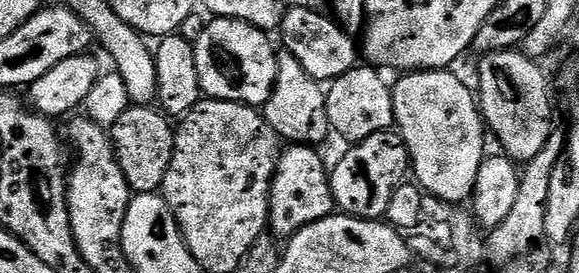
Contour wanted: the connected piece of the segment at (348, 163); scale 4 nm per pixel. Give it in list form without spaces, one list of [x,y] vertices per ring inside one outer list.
[[[387,131],[351,144],[350,149],[329,170],[330,190],[334,204],[347,217],[363,217],[365,221],[385,218],[388,203],[398,186],[407,180],[412,162],[401,133]]]

